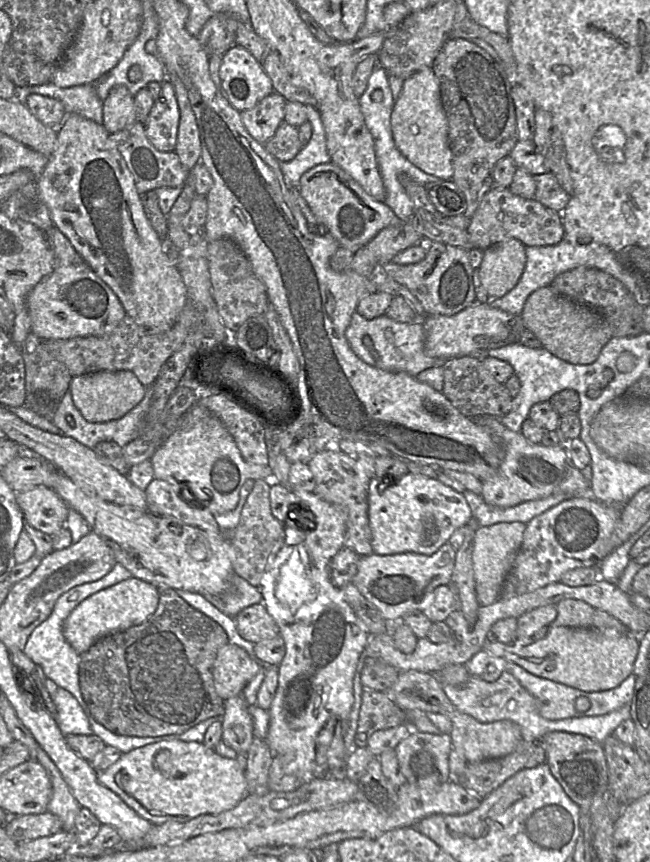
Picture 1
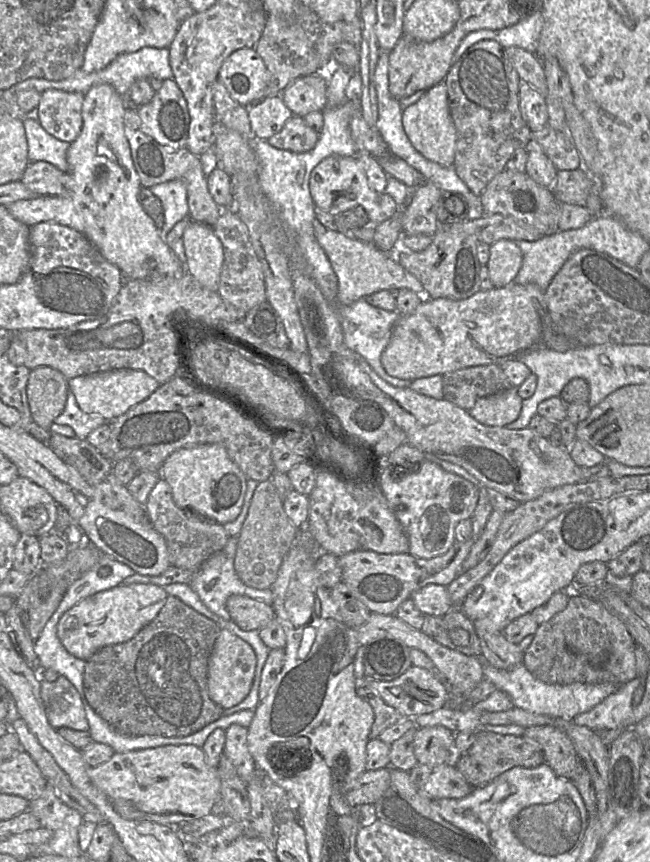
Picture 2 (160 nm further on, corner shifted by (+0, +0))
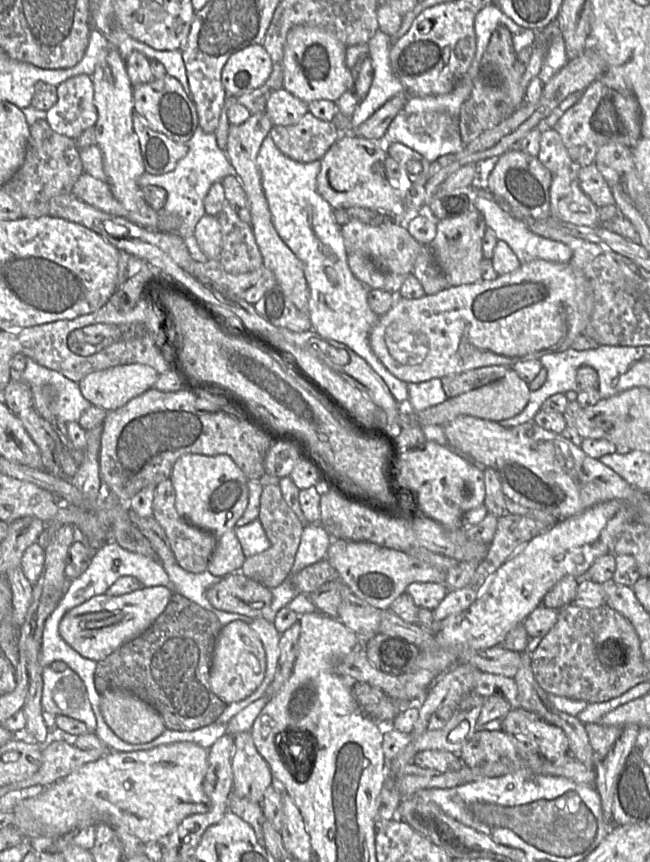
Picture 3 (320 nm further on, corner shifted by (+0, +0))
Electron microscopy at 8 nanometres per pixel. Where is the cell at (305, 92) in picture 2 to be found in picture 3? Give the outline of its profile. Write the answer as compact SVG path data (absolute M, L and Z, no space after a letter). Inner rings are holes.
M306 25L294 26L287 34L284 44L283 88L307 104L316 100L336 102L340 96L351 91L355 79L345 63L347 47L337 37L324 29Z

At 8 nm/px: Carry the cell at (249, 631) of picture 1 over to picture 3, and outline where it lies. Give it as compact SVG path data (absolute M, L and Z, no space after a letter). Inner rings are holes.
M240 572L223 576L205 592L210 605L223 612L258 618L271 604L271 590Z

